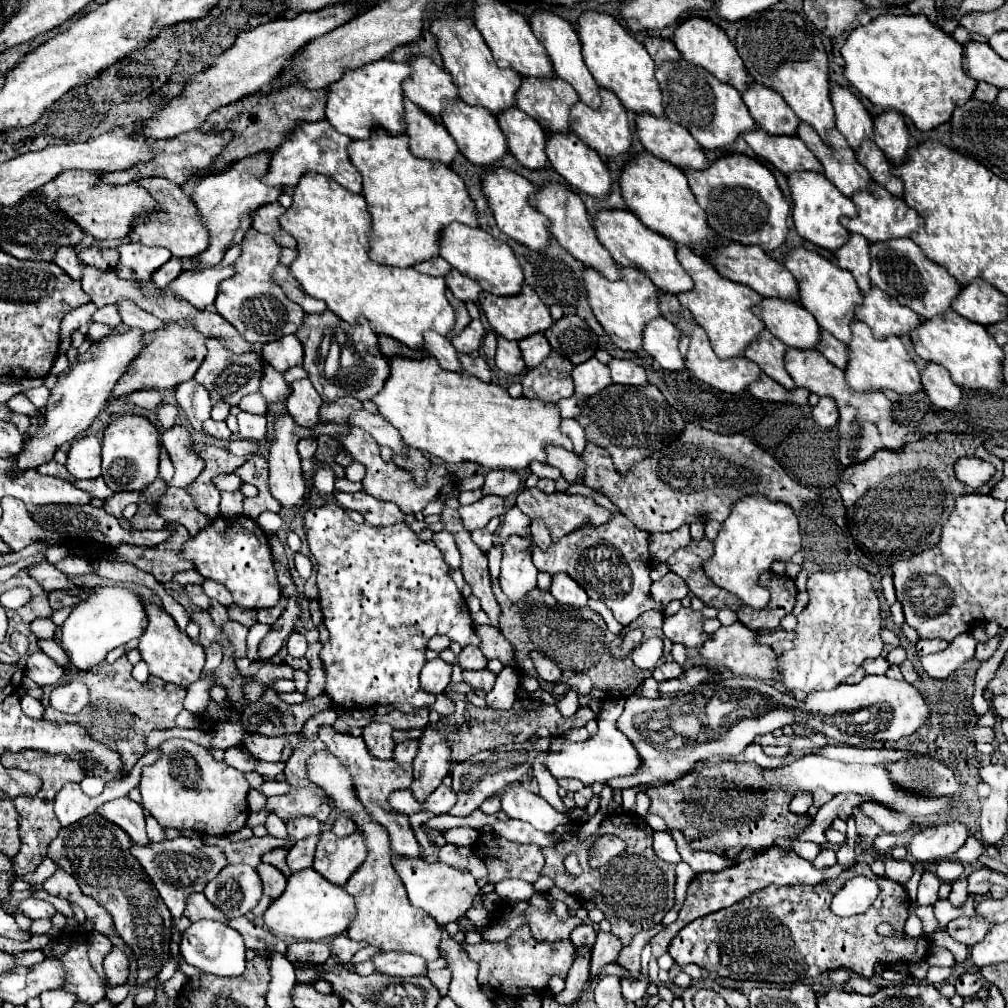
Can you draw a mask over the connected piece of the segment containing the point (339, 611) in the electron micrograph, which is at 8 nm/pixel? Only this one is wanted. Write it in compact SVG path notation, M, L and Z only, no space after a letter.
M333 502L310 509L304 517L307 543L317 559L317 587L323 625L329 631L329 645L323 645L321 661L327 673L325 693L331 703L335 703L335 707L345 707L345 711L393 703L411 703L417 709L431 705L435 697L419 685L427 641L433 635L447 635L461 647L479 645L469 609L463 605L463 595L449 575L453 569L445 563L439 547L433 541L421 541L405 523L387 527L355 523Z

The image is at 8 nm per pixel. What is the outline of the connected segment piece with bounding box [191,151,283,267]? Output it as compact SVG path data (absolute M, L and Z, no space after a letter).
M261 151L239 159L225 171L211 173L195 183L195 193L191 195L191 199L195 199L195 205L199 207L199 211L203 211L203 219L207 219L207 227L211 227L211 247L207 247L207 251L197 257L203 259L207 267L217 265L231 245L243 241L245 233L251 229L251 217L259 207L275 203L283 193L281 187L269 187L263 183L263 175L269 171L269 161L271 151Z

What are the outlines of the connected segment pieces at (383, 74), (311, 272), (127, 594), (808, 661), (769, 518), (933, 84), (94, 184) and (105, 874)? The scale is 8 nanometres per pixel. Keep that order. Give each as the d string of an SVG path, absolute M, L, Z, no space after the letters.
M391 59L367 63L353 71L345 71L345 75L329 85L325 119L337 127L339 133L349 135L351 139L369 139L379 127L389 135L403 135L403 117L405 117L405 91L403 81L411 77L411 67L403 63L395 63Z
M307 173L299 181L293 193L293 205L279 217L281 227L291 233L299 243L299 257L291 265L291 275L301 283L307 295L327 303L327 309L333 311L347 323L359 323L359 317L365 317L373 331L379 335L389 335L399 343L411 349L423 349L423 333L435 329L439 335L449 335L455 327L455 309L445 297L447 285L443 277L431 277L415 271L413 267L397 269L391 265L379 265L369 259L371 247L371 213L363 195L351 195L347 189L339 187L333 179Z
M97 587L79 607L71 611L61 627L61 647L69 653L71 663L89 671L93 665L105 661L107 653L125 645L131 639L139 639L147 629L147 615L141 605L141 597L123 587Z
M851 567L845 571L833 571L833 573L813 573L807 579L807 593L809 593L809 603L807 607L799 613L797 617L797 627L795 627L795 639L793 645L795 649L785 651L783 655L777 657L777 673L779 681L789 689L801 689L805 693L813 691L823 691L823 689L835 689L839 687L849 675L855 673L855 669L861 667L861 663L869 657L879 657L883 649L881 641L881 613L879 613L879 597L873 589L871 573L863 567Z
M749 495L735 503L731 515L723 521L719 535L713 541L713 555L703 561L705 575L721 589L737 595L745 605L759 611L769 603L769 591L759 585L759 577L769 571L775 561L787 561L801 549L797 515L783 503Z
M879 15L871 23L859 25L849 33L845 45L841 47L841 55L845 59L845 79L863 97L867 97L875 107L893 109L911 117L915 127L921 131L929 131L945 123L951 117L951 111L973 95L977 85L977 81L967 77L963 71L963 47L953 41L951 35L935 27L929 19L923 19L923 15Z
M65 171L59 177L45 183L39 189L39 193L45 195L47 201L53 201L57 209L65 211L73 221L77 221L83 227L83 231L87 231L95 239L123 239L131 233L135 221L161 211L161 205L139 183L111 185L103 183L101 175L103 173L99 171Z
M95 815L73 823L71 827L63 827L59 835L51 841L47 857L53 859L61 869L71 873L81 891L93 897L101 907L105 907L111 917L115 931L119 937L131 947L137 959L137 981L131 985L133 989L143 985L145 981L157 977L165 961L169 959L169 939L171 939L171 913L167 911L163 899L147 875L143 875L143 867L135 861L129 851L131 839L125 831L115 827L113 823L97 821Z

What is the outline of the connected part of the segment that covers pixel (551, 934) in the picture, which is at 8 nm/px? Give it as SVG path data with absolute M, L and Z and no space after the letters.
M535 893L531 899L525 901L525 921L533 929L533 937L539 941L555 941L555 939L569 939L569 933L581 925L581 919L575 915L569 915L567 921L557 919L557 915L549 909L549 901Z

